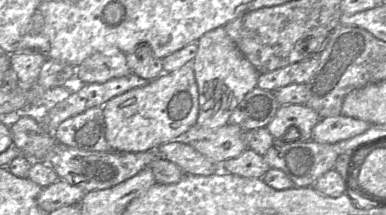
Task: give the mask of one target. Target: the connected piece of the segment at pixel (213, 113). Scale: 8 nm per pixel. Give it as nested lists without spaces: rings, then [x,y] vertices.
[[[224,26],[208,31],[198,40],[198,51],[193,62],[199,94],[199,114],[196,125],[201,128],[213,129],[228,124],[231,113],[236,106],[243,100],[247,93],[257,87],[260,73],[228,36]]]

